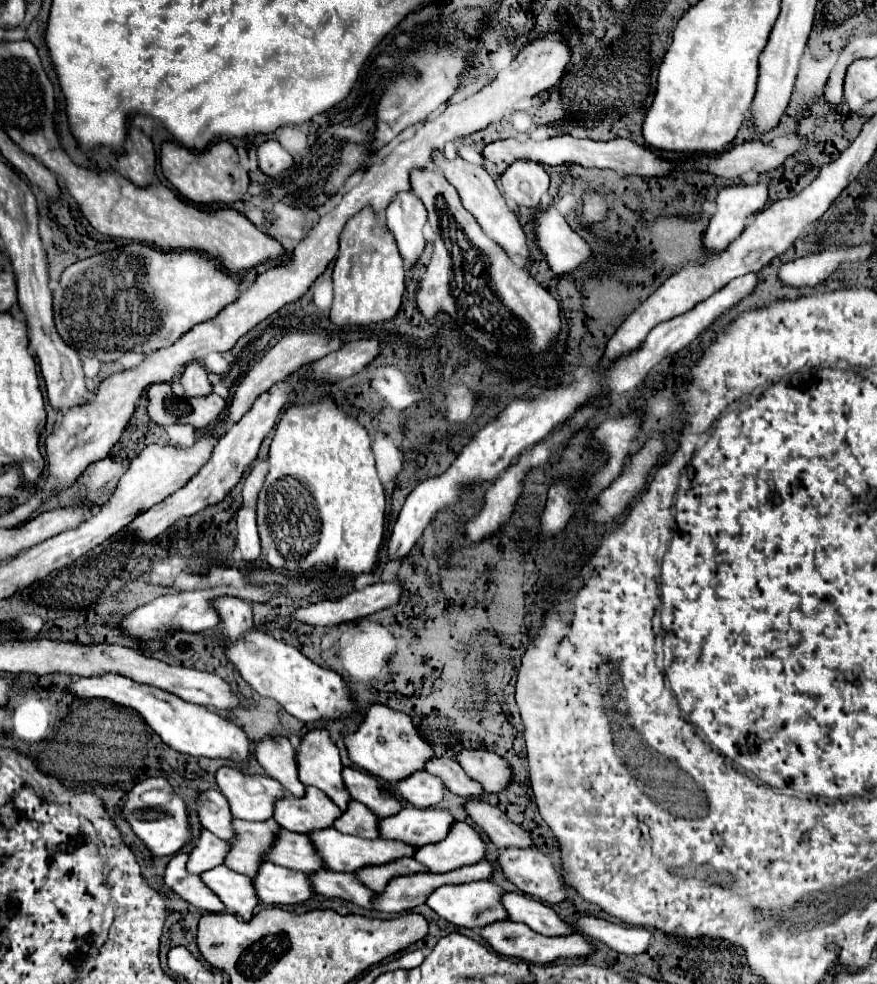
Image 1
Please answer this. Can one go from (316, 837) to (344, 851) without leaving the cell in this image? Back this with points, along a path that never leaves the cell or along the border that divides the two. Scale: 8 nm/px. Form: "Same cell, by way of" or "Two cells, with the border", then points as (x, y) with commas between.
Same cell, by way of (330, 839)

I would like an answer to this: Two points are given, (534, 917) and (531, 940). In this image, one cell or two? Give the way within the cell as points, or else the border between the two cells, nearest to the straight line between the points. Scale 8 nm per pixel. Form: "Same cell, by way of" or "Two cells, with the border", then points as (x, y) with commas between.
Two cells, with the border (507, 919), (525, 923), (533, 931), (538, 931), (541, 935), (551, 937), (568, 935), (574, 932)

